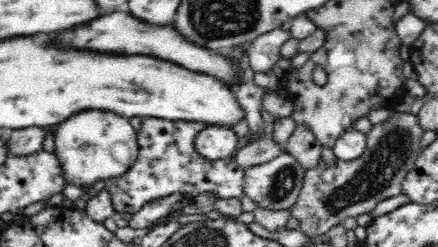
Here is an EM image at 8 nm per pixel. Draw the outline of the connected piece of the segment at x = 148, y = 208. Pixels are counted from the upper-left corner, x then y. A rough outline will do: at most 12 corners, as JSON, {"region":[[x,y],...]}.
{"region":[[171,194],[145,204],[128,222],[143,230],[173,210],[189,204],[189,198]]}

